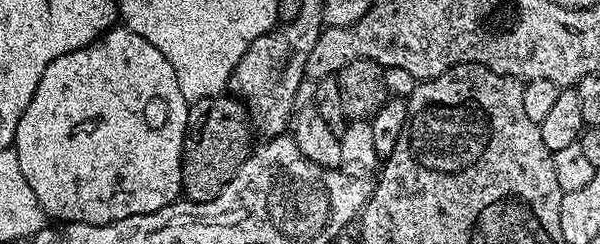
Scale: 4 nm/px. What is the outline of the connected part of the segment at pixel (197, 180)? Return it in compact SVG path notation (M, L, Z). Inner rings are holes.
M224 93L194 100L187 109L187 132L183 134L182 194L192 203L213 201L251 154L251 135L247 109L234 95Z

